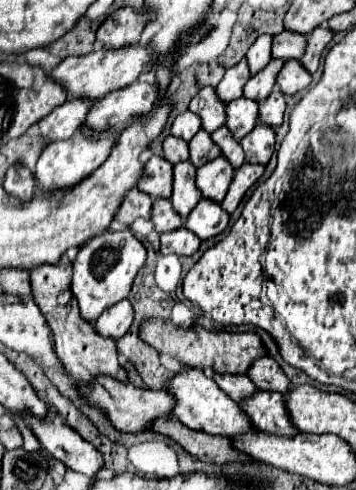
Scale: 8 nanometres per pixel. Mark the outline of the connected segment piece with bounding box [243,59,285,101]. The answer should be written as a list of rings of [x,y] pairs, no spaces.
[[[273,59],[273,61],[269,61],[267,67],[263,67],[257,75],[251,75],[251,79],[249,79],[247,85],[245,85],[243,95],[249,97],[249,99],[255,99],[255,101],[263,101],[263,99],[271,93],[271,89],[275,87],[277,73],[281,71],[283,63],[285,63],[285,61],[281,61],[281,59],[279,59],[279,61]]]

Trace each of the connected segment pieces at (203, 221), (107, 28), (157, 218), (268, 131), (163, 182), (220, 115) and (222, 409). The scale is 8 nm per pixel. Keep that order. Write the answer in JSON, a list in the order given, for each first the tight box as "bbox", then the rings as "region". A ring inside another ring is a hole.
[{"bbox":[187,199,229,239],"region":[[[201,199],[197,207],[189,213],[187,229],[191,229],[199,239],[211,239],[223,233],[229,225],[229,213],[221,209],[217,203],[209,203],[209,199]]]},{"bbox":[97,7,147,49],"region":[[[121,7],[97,29],[97,41],[101,41],[105,49],[121,49],[139,43],[141,31],[147,21],[147,15],[137,13],[131,7]]]},{"bbox":[151,199,183,233],"region":[[[155,199],[151,221],[155,223],[155,229],[159,233],[173,231],[173,229],[179,229],[183,225],[181,215],[177,215],[177,211],[173,211],[173,205],[169,199]]]},{"bbox":[239,123,275,165],"region":[[[261,123],[249,135],[245,135],[239,143],[245,151],[245,161],[267,165],[267,161],[271,159],[271,153],[273,153],[273,145],[275,145],[275,129],[265,127]]]},{"bbox":[137,155,173,197],"region":[[[153,155],[147,165],[137,187],[151,197],[171,197],[173,191],[173,163],[169,163],[163,155]]]},{"bbox":[189,87,225,133],"region":[[[203,87],[191,101],[189,111],[201,115],[203,121],[203,129],[207,133],[213,133],[215,129],[219,129],[221,125],[225,125],[225,103],[221,103],[221,99],[217,99],[215,87]]]},{"bbox":[167,369,253,437],"region":[[[183,369],[183,371],[179,371],[171,379],[167,389],[177,399],[173,415],[181,423],[185,423],[189,429],[205,431],[209,435],[223,435],[223,437],[237,437],[237,435],[243,435],[243,433],[253,429],[251,419],[245,415],[241,405],[235,403],[233,399],[229,399],[229,395],[225,395],[225,391],[221,391],[217,387],[217,383],[211,377],[207,377],[201,369]]]}]

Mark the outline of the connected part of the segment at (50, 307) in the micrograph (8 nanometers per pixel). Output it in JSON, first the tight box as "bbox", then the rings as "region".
{"bbox":[31,255,127,383],"region":[[[63,255],[59,263],[53,265],[41,265],[31,271],[31,289],[35,295],[37,305],[41,307],[41,313],[45,315],[49,327],[55,335],[55,353],[61,359],[65,371],[81,383],[89,383],[89,379],[95,379],[97,375],[109,375],[117,381],[127,381],[127,371],[117,361],[117,343],[115,339],[97,335],[97,329],[93,323],[85,323],[81,319],[77,299],[73,299],[73,293],[69,289],[69,275],[71,273],[71,261]]]}

